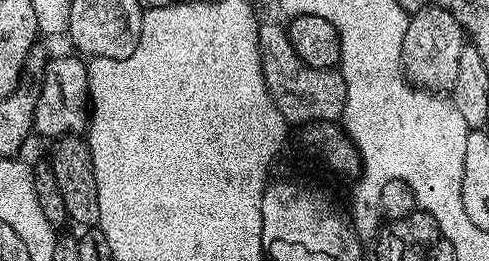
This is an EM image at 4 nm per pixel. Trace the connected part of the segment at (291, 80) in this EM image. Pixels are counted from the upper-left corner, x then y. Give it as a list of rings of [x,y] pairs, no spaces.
[[[263,21],[258,28],[258,51],[266,87],[274,97],[276,108],[285,116],[287,123],[334,124],[341,119],[346,103],[346,85],[337,69],[317,70],[305,66],[292,48],[285,25]]]

